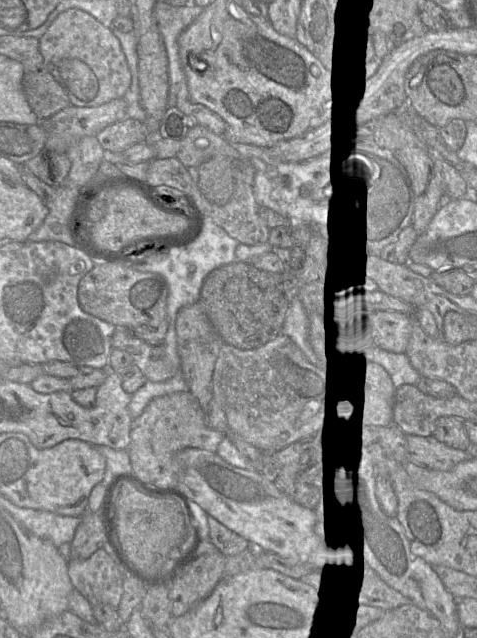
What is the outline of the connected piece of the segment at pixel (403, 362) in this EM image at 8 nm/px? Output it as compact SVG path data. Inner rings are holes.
M375 351L368 362L376 362L387 373L392 386L395 388L399 388L402 385L416 385L421 378L404 353L386 354Z

